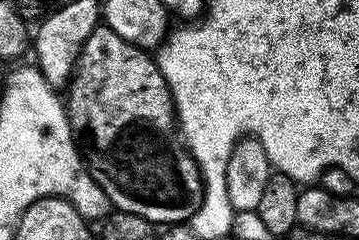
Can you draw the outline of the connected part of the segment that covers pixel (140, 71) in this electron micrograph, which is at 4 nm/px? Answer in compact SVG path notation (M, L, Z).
M98 24L83 44L67 93L68 125L79 139L79 149L89 173L101 185L110 203L122 214L143 216L154 224L188 223L205 199L205 182L201 179L201 167L179 133L173 93L157 66L156 57L123 40L110 26Z

